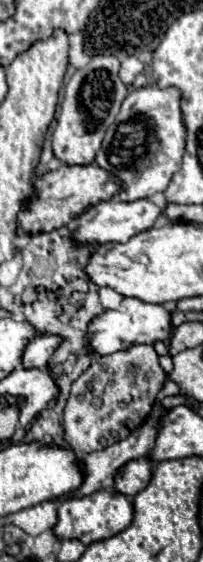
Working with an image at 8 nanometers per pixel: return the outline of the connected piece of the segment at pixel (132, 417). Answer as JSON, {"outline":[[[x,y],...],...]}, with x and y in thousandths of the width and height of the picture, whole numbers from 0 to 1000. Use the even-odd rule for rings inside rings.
{"outline":[[[650,614],[640,621],[473,635],[355,685],[305,749],[315,785],[394,806],[453,806],[631,778],[749,731],[808,678],[818,664],[749,614]]]}

